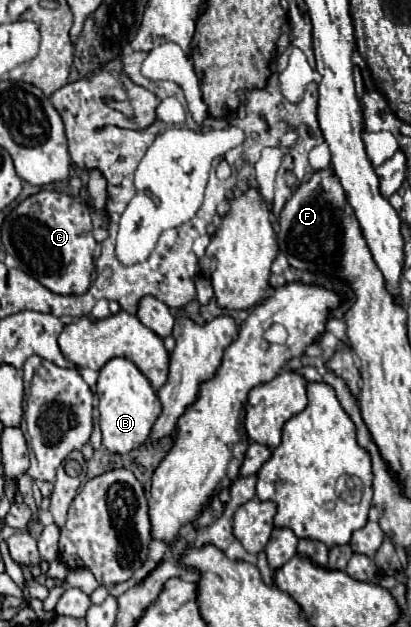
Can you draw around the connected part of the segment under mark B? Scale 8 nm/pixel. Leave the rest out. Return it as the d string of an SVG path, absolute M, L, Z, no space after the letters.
M113 358L99 370L97 398L99 398L99 414L101 414L99 424L103 432L103 446L115 454L125 454L139 448L149 438L155 420L163 410L149 380L137 370L133 362L125 358Z

